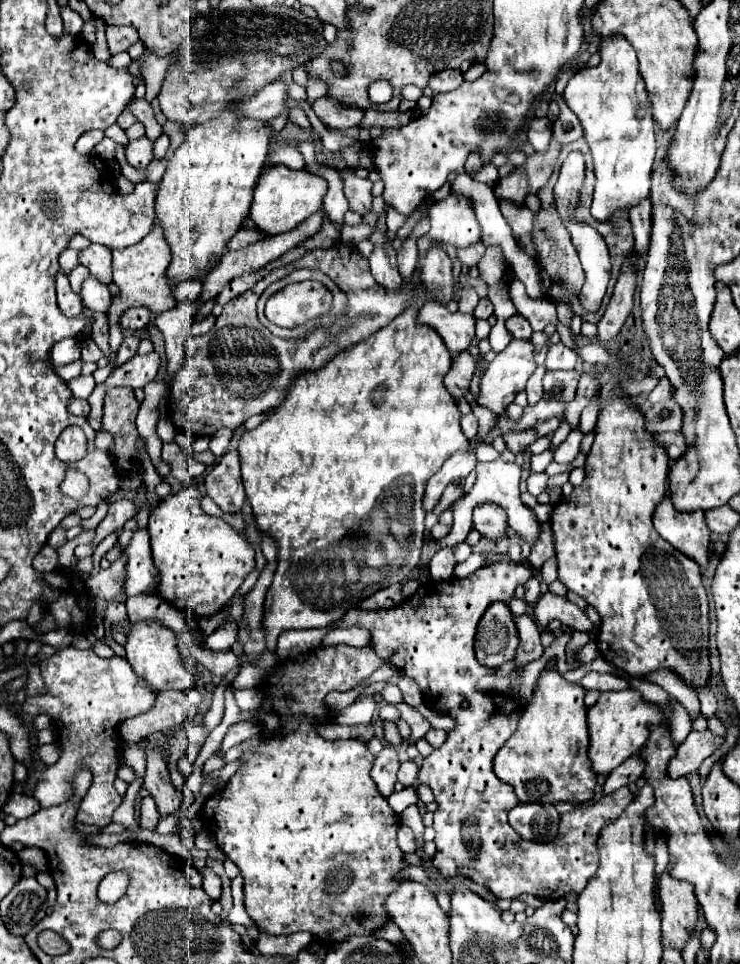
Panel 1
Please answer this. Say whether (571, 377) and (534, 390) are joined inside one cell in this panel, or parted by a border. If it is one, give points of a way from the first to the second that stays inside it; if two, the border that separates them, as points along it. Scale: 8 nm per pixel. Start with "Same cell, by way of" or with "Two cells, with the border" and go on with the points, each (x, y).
Two cells, with the border (547, 371), (543, 378), (543, 386), (547, 394)

